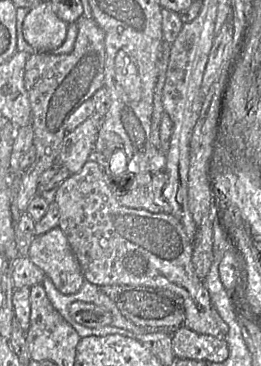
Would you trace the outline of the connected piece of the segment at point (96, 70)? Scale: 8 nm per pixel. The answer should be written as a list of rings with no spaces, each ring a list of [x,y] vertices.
[[[82,16],[75,25],[77,37],[69,53],[32,54],[25,63],[24,84],[32,113],[35,160],[26,172],[21,172],[22,183],[16,196],[16,207],[21,214],[26,213],[31,199],[40,193],[39,176],[58,158],[62,141],[68,133],[66,127],[68,119],[82,103],[91,99],[98,89],[104,87],[104,32],[93,17]]]

